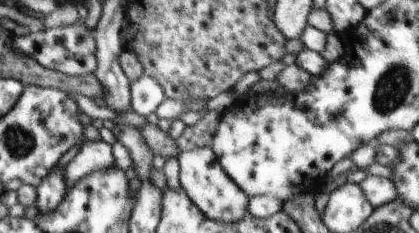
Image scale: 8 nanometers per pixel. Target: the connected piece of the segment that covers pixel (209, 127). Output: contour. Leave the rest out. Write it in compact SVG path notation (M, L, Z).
M204 112L200 121L195 125L185 127L181 136L176 139L177 146L181 151L210 146L216 133L219 118L220 116L217 112Z

